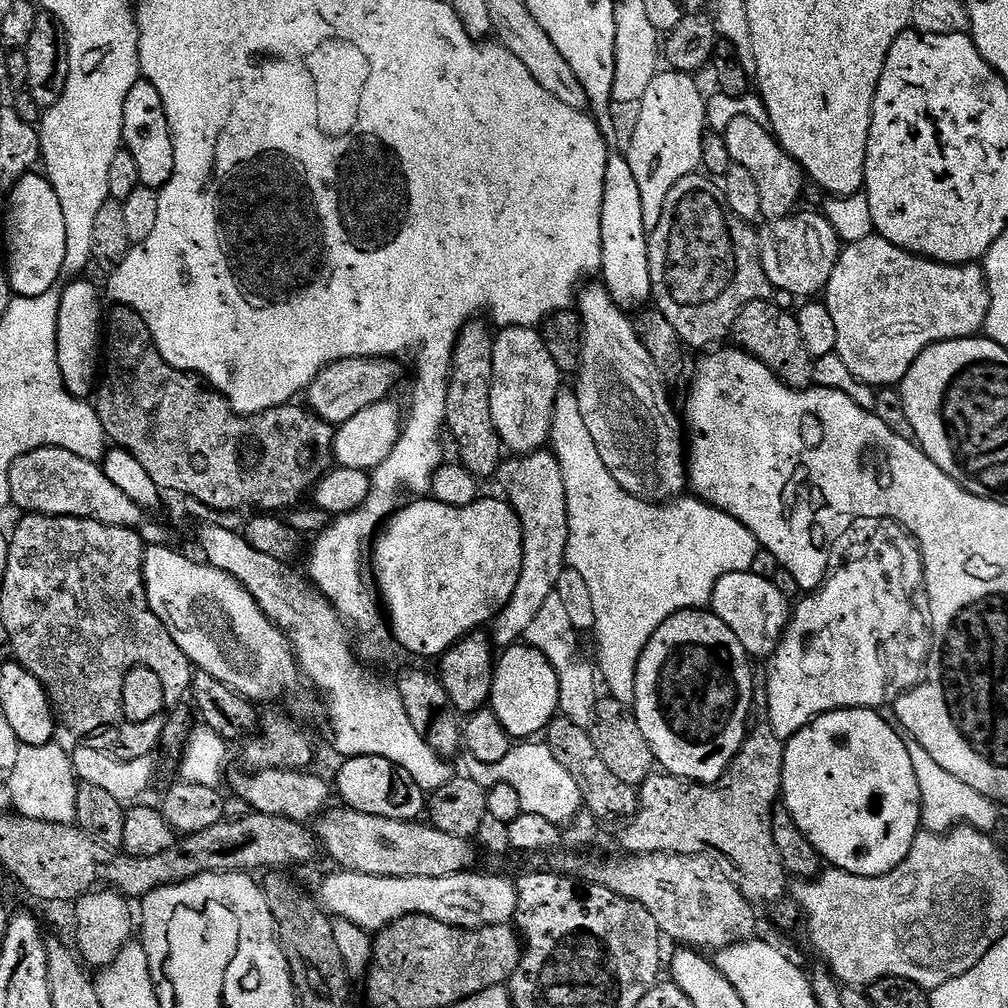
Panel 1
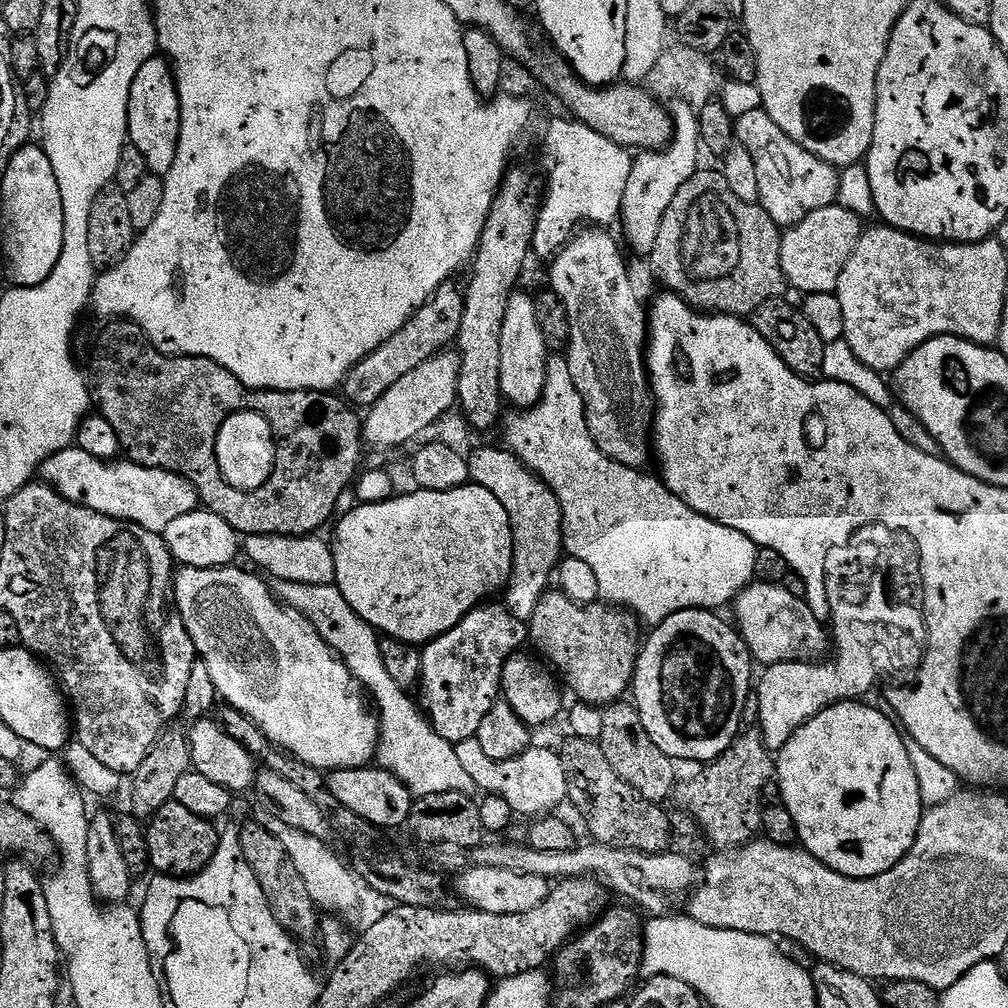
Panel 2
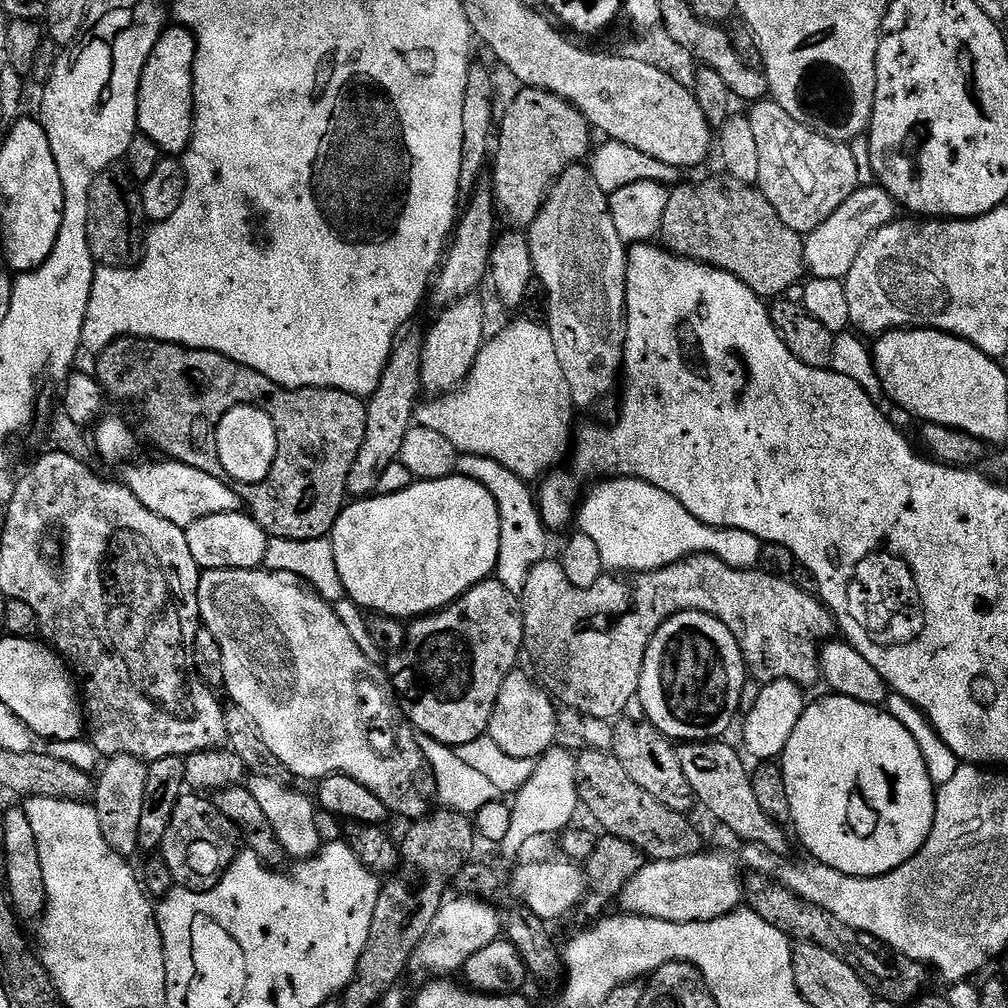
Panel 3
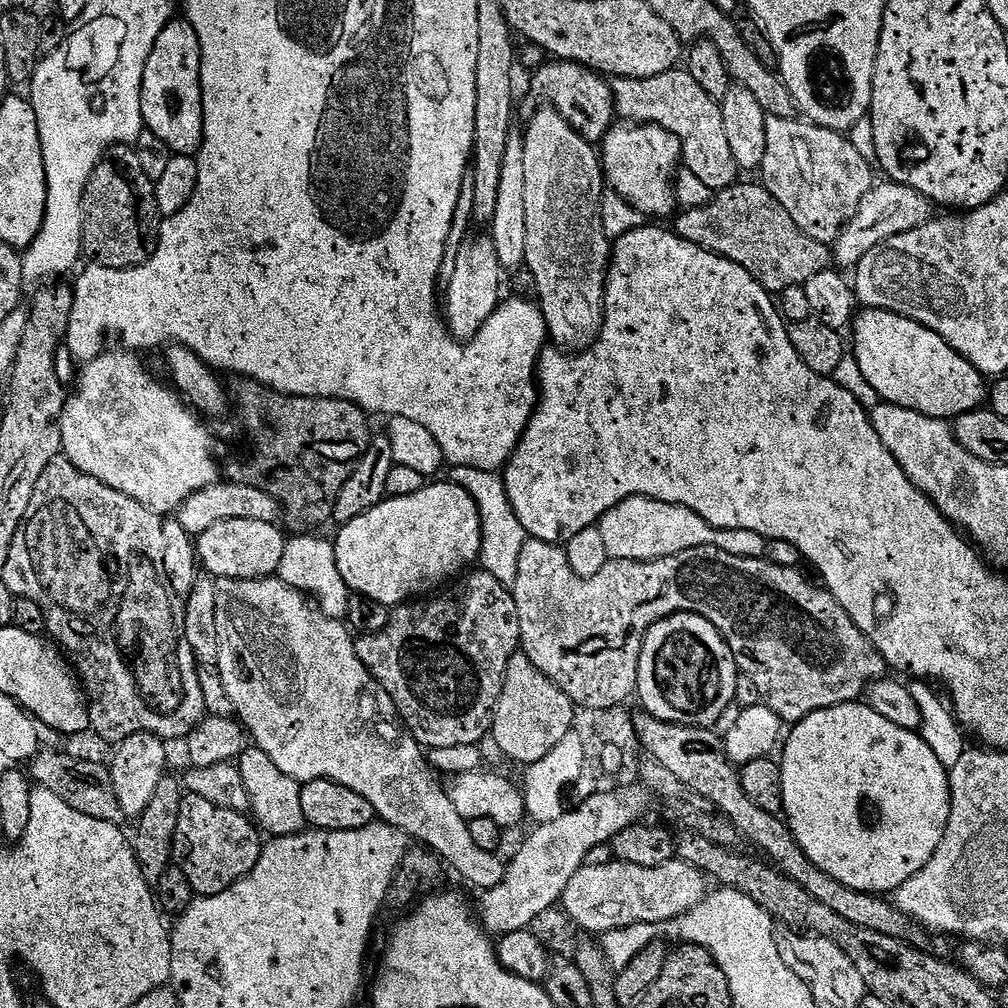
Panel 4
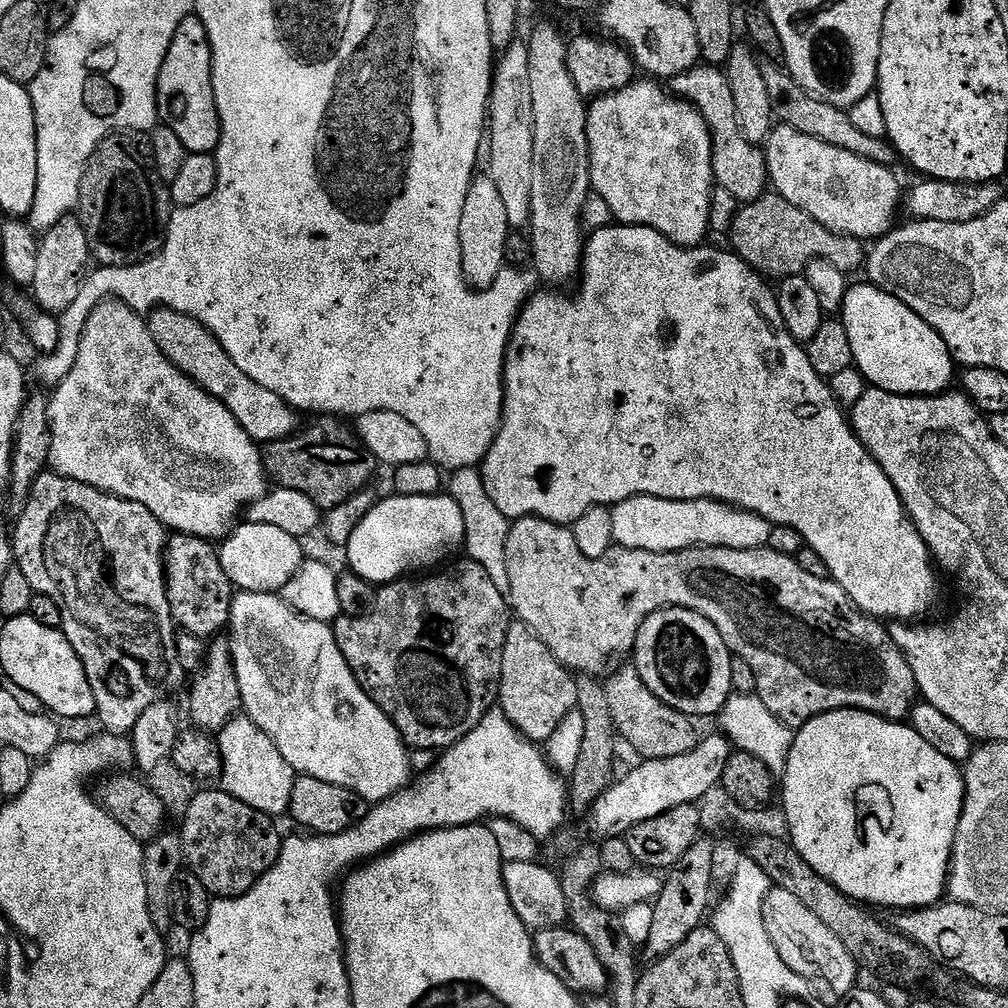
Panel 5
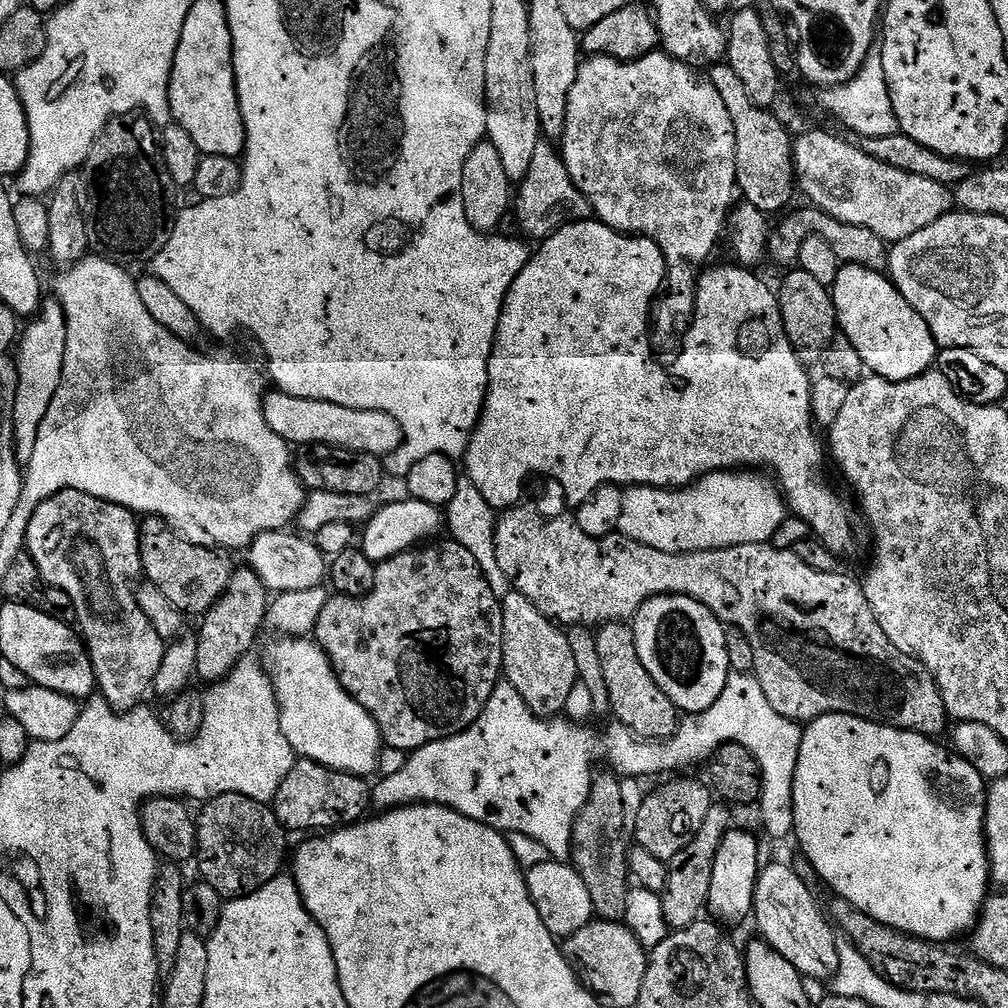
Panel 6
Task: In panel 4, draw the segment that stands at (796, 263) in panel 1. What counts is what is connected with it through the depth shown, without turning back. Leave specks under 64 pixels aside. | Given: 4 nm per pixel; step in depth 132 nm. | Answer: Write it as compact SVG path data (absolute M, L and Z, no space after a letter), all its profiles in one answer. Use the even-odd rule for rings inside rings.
M891 182L873 183L872 189L862 198L854 218L846 222L840 237L834 241L834 260L841 269L852 270L866 254L874 250L882 242L894 238L898 234L906 234L906 230L914 230L934 218L934 205L918 190L910 186L902 186ZM933 211L933 212L932 212ZM844 267L844 268L843 268Z

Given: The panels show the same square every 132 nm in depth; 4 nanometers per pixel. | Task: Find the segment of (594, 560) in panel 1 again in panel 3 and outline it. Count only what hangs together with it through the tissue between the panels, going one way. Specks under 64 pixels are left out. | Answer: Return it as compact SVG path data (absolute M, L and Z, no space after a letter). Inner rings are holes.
M530 318L523 319L524 320L520 320L506 327L493 339L491 337L484 344L483 350L479 352L479 356L475 360L475 365L472 367L471 373L465 380L464 384L455 390L455 392L444 393L443 396L425 401L428 402L425 405L424 403L419 405L414 420L419 427L437 430L438 434L442 434L447 441L456 448L457 453L460 453L461 455L491 458L494 462L501 463L502 466L510 470L511 473L517 474L517 476L523 480L536 482L542 477L545 477L550 471L553 471L559 465L557 463L563 457L564 459L567 457L572 446L572 437L574 434L572 422L574 420L574 414L576 414L576 407L573 402L573 395L570 394L569 383L566 381L566 374L563 373L562 366L559 365L553 335L550 334L547 325ZM608 478L600 484L588 497L583 497L582 503L578 508L578 525L579 531L586 534L586 538L598 546L598 554L602 554L602 562L605 569L611 570L616 574L635 574L637 572L657 572L660 568L666 568L671 564L677 564L680 560L687 559L688 556L698 556L707 554L717 556L721 562L728 564L732 568L750 568L755 569L760 561L760 551L762 542L754 534L746 534L742 530L734 530L733 528L712 528L709 524L704 524L698 518L694 518L694 514L690 514L690 510L686 510L686 506L682 506L682 502L678 502L678 498L670 498L670 494L666 494L666 490L658 490L658 486L650 486L650 482L642 482L641 480L626 480L623 478Z

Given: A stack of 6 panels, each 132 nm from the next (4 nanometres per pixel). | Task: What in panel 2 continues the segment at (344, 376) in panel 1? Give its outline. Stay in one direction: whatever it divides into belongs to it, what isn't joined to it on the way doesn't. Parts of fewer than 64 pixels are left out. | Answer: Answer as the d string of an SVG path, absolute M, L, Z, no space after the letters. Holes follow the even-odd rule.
M452 282L443 284L421 308L416 309L416 313L406 322L406 326L402 326L402 330L398 330L398 334L386 338L386 342L382 342L378 350L362 358L362 362L349 370L342 385L343 399L356 406L374 405L378 398L382 398L382 394L386 394L386 390L390 390L390 386L394 386L394 382L406 378L410 370L422 366L422 362L440 355L456 344L462 326L464 294L454 285Z

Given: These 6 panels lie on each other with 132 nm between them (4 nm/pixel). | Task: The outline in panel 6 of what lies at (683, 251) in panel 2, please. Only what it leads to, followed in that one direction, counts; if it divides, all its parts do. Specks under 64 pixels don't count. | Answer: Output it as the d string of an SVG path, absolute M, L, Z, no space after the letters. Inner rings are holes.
M804 206L801 212L789 211L780 225L771 229L768 238L768 256L776 264L795 265L800 259L800 247L807 236L817 236L834 250L841 265L853 264L869 268L875 272L884 272L888 267L889 245L874 230L866 230L866 226L854 226L846 222L838 222L838 218L827 216L819 208Z

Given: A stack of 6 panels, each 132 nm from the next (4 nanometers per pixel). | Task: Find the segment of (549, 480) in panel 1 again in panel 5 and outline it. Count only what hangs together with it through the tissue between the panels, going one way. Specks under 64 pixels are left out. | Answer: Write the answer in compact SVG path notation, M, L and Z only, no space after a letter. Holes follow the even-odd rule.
M479 467L455 469L447 481L446 492L454 498L454 502L458 502L458 510L462 510L463 551L467 559L478 562L478 566L490 574L494 586L507 594L510 590L510 574L506 571L506 538L510 521L502 514L502 510L498 510L498 506L494 506L490 494L486 494L483 471Z

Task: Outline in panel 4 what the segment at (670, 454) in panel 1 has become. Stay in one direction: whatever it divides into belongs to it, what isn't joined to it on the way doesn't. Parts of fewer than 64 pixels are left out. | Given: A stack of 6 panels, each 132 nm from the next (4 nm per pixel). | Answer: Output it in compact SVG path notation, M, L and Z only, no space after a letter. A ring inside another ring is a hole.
M540 106L536 113L528 120L528 129L523 129L524 153L522 154L522 167L526 173L526 258L524 259L526 271L534 274L534 282L538 282L538 307L540 313L545 316L546 326L551 343L561 350L583 350L592 347L597 336L600 335L600 327L604 324L604 282L608 274L608 262L610 259L610 241L606 230L602 230L602 198L606 191L604 179L604 166L599 151L582 134L570 126L558 114L558 110L551 106Z

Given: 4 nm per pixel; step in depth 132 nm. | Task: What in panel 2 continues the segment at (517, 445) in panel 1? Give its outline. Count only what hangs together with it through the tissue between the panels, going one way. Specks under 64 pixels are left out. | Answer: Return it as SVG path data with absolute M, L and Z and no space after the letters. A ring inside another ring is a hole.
M523 290L512 293L510 306L506 306L506 322L502 322L502 374L500 395L520 410L537 404L546 386L547 366L550 353L538 326L538 314L534 314L535 299Z

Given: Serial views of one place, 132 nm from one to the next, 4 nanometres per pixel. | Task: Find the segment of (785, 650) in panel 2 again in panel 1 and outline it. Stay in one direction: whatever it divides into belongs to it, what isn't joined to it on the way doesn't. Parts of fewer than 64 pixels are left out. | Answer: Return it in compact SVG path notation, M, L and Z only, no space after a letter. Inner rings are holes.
M735 572L718 578L712 591L712 611L730 630L734 630L734 638L742 642L749 657L767 658L775 652L784 637L784 627L788 625L790 602L782 596L781 591L771 580L760 578L752 572Z

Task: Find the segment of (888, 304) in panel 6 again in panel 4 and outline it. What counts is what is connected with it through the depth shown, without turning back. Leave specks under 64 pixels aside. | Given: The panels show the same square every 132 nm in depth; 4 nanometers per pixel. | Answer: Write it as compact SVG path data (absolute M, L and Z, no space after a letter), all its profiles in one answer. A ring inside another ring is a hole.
M864 308L857 311L851 332L851 351L883 403L946 421L975 412L985 403L986 377L934 330L890 310Z

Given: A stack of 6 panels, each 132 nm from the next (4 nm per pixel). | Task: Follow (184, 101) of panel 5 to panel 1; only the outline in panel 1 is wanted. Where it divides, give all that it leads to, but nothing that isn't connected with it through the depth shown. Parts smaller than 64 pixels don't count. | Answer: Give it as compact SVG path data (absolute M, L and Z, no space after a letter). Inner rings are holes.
M141 78L134 82L134 86L130 86L130 94L126 94L122 114L122 130L123 147L134 154L141 185L157 190L164 188L174 174L174 142L170 122L166 118L166 106L162 106L162 98L150 81Z

